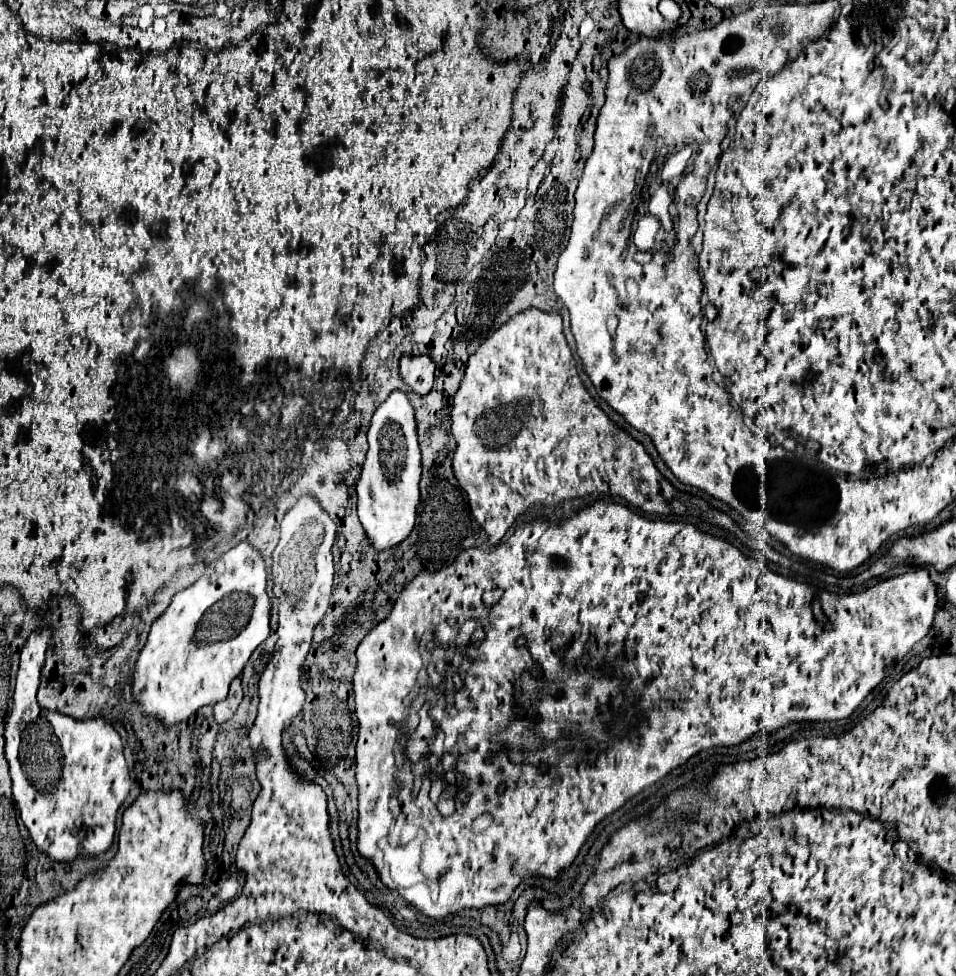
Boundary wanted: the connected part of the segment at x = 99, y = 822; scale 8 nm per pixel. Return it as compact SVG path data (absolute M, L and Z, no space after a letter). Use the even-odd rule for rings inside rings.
M36 627L20 651L14 705L6 715L4 725L4 755L10 767L12 795L20 809L20 819L24 821L26 829L30 829L30 835L34 835L36 847L60 863L80 855L80 849L88 855L100 855L112 845L116 813L130 789L130 771L124 761L122 739L110 721L102 717L80 721L70 715L52 713L38 705L36 691L40 685L40 671L52 643L52 635L54 633L50 627Z

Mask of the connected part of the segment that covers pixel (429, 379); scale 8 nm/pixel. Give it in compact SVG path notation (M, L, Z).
M404 353L400 359L400 375L410 391L418 395L426 395L434 383L436 363L430 355L408 355Z

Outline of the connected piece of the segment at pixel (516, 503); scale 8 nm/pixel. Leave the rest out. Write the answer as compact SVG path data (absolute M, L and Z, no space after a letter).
M530 309L486 335L482 345L470 355L464 381L454 397L452 435L458 443L454 455L454 473L470 499L472 515L488 533L490 545L496 545L514 525L514 521L534 503L542 503L550 509L562 501L594 493L612 493L614 497L622 497L628 501L628 505L646 513L680 511L684 515L694 515L728 529L738 539L748 543L748 537L728 515L708 507L708 503L698 497L676 491L656 469L644 445L616 427L596 405L578 375L572 351L562 333L562 317L558 313Z

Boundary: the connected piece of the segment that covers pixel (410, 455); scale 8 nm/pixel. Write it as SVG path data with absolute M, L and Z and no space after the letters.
M402 389L392 391L388 399L376 407L368 429L368 443L370 449L362 467L360 481L356 485L358 517L376 551L384 551L388 547L398 545L410 535L420 503L418 483L422 469L416 417L412 403Z

